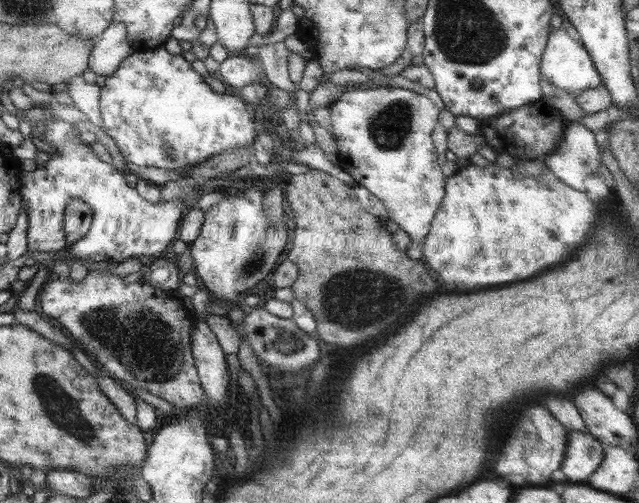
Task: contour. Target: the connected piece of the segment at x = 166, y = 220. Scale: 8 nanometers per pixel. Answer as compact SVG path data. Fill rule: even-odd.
M56 117L42 120L46 129L44 142L56 147L58 153L34 171L22 171L20 192L25 196L28 212L28 251L60 251L66 248L64 228L65 207L70 198L82 199L93 209L88 233L76 241L69 252L95 264L125 262L142 255L156 255L164 251L178 233L180 219L184 219L186 198L168 202L150 203L140 197L137 189L114 171L110 163L101 161L81 141L80 130L74 123Z

